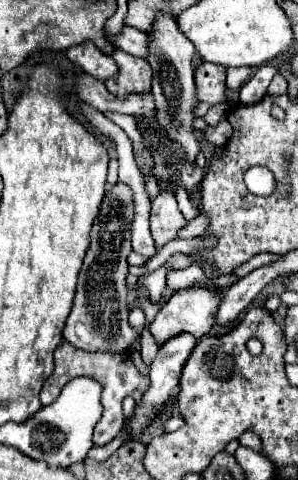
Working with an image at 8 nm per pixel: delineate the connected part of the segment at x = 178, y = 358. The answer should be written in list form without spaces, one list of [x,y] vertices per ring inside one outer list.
[[[179,335],[179,339],[171,339],[171,343],[165,343],[157,357],[153,359],[151,367],[149,367],[149,381],[151,381],[151,387],[143,393],[141,401],[135,405],[135,411],[133,415],[129,417],[129,423],[127,423],[127,439],[137,439],[145,427],[149,427],[151,421],[155,421],[161,413],[163,413],[163,407],[171,401],[173,397],[173,391],[179,387],[179,379],[181,379],[181,371],[183,371],[183,365],[187,363],[189,355],[191,355],[191,349],[195,347],[195,337],[193,335]]]

